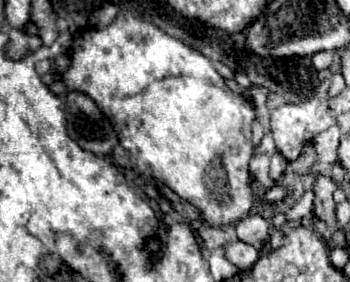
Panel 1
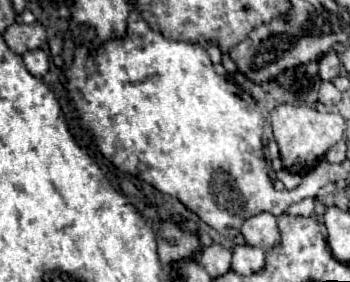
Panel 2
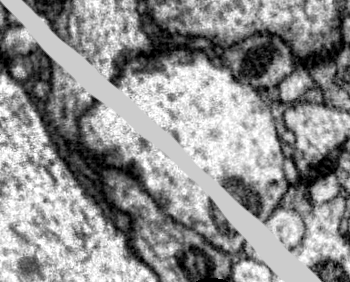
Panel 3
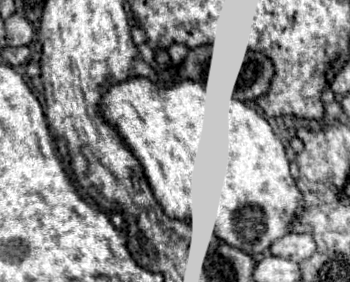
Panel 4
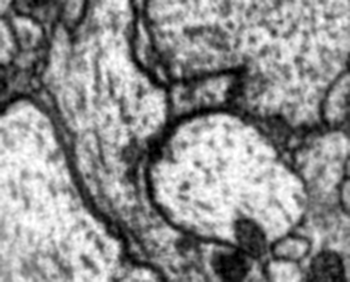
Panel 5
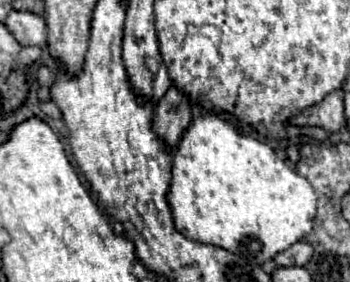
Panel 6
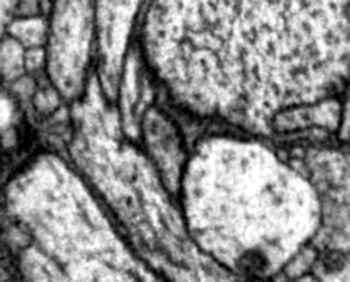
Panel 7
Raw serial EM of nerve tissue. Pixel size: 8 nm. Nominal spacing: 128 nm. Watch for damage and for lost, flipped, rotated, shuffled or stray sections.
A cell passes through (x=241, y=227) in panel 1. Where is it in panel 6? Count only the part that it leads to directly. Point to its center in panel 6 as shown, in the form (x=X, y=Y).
(x=300, y=253)

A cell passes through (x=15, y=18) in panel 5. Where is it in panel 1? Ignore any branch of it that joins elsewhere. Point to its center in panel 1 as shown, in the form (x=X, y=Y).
(x=22, y=45)

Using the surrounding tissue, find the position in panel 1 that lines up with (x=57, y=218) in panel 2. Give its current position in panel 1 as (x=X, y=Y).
(x=55, y=217)

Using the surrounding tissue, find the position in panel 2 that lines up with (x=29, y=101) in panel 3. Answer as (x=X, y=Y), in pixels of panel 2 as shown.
(x=39, y=92)

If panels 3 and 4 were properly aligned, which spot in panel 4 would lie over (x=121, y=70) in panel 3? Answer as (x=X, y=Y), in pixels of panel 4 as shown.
(x=101, y=72)

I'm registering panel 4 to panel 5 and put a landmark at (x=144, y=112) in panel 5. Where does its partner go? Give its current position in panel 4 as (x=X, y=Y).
(x=129, y=103)

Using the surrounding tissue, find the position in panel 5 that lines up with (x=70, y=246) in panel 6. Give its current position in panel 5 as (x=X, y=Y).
(x=67, y=246)

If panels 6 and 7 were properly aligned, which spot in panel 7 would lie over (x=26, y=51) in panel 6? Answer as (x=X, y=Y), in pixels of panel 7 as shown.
(x=28, y=52)

